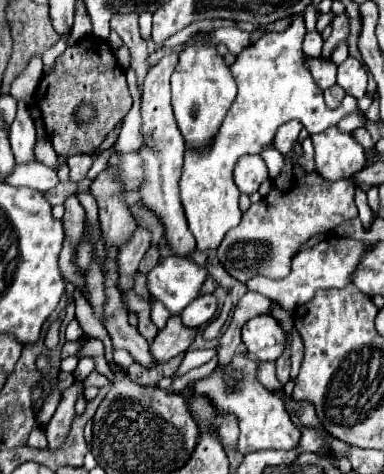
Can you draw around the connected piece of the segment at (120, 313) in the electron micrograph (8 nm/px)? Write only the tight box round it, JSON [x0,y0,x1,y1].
[104,258,156,368]

